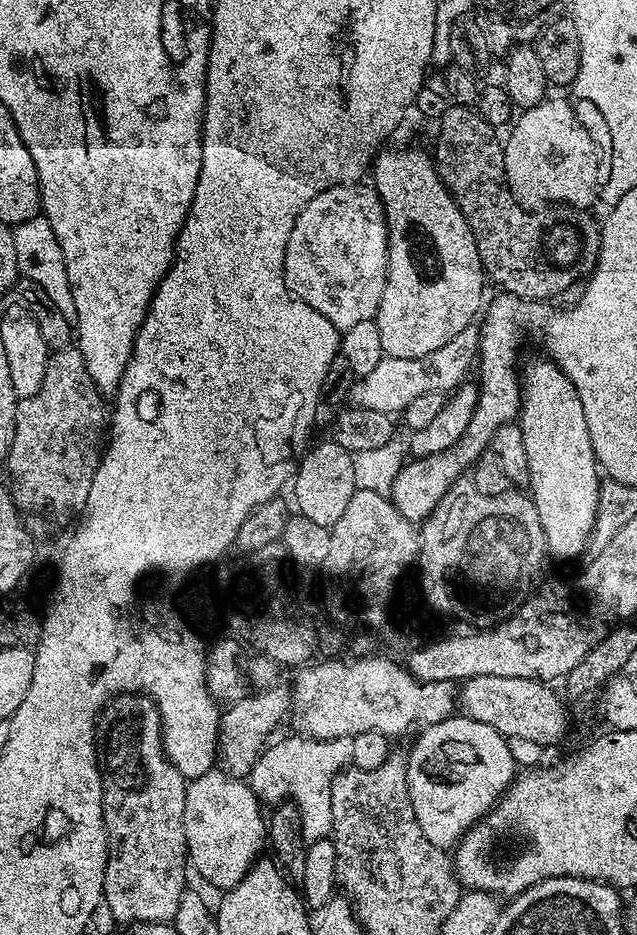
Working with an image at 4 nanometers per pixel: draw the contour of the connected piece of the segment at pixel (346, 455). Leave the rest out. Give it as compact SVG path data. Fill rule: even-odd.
M325 440L314 448L315 446L305 453L307 456L301 459L294 476L297 511L320 526L331 529L342 518L343 511L357 488L354 482L353 453L331 440Z

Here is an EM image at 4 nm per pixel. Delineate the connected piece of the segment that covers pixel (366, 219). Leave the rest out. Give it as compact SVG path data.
M367 183L339 184L318 194L298 214L294 230L286 246L284 259L284 284L306 306L314 306L322 318L337 328L345 330L367 320L376 319L388 281L388 223L384 217L384 204L375 187Z

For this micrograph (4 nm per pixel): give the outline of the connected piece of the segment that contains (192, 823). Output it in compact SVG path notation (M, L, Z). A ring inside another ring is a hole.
M213 770L187 785L184 818L191 867L196 867L206 883L227 890L242 882L261 855L260 847L266 844L266 816L260 813L261 801L243 779L220 772Z

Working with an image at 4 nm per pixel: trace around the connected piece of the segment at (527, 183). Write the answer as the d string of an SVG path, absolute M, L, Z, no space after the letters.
M545 98L541 104L534 106L533 108L525 108L515 117L514 123L511 125L508 140L507 138L503 141L504 149L504 177L506 181L506 188L511 192L513 198L517 203L523 205L527 209L539 209L541 206L555 206L555 205L567 205L572 210L578 210L577 208L586 208L582 210L588 210L588 207L592 203L597 203L600 195L600 190L604 185L604 181L608 179L608 171L612 168L612 161L606 155L602 149L596 145L596 140L591 136L590 133L584 129L582 121L576 117L576 112L567 104L564 100L552 100L553 98Z

